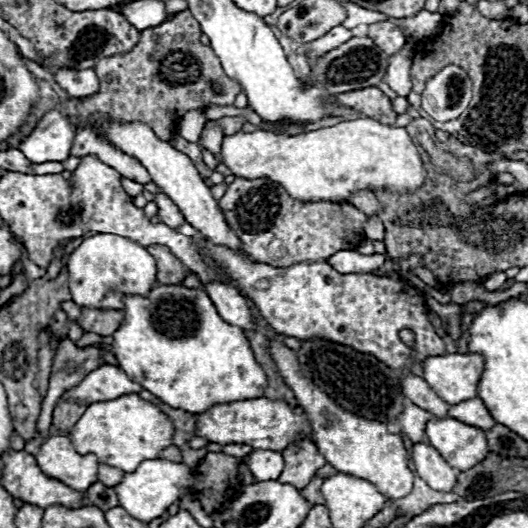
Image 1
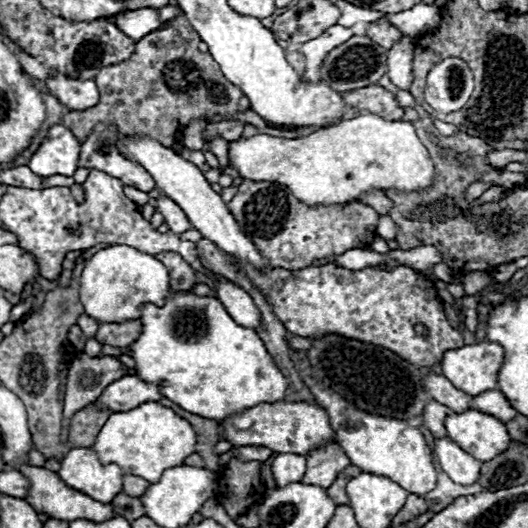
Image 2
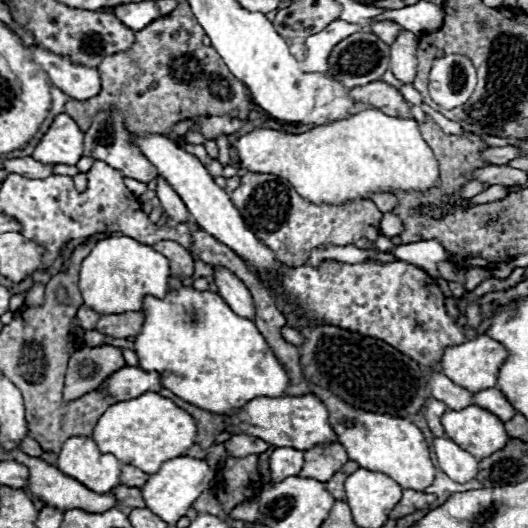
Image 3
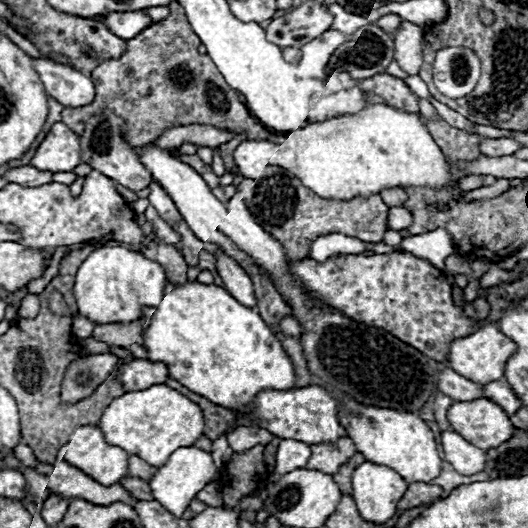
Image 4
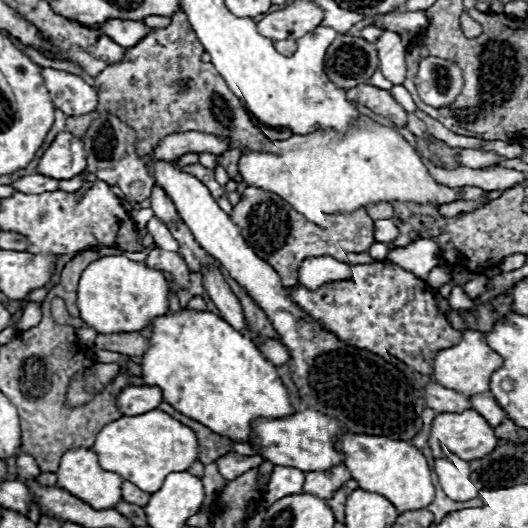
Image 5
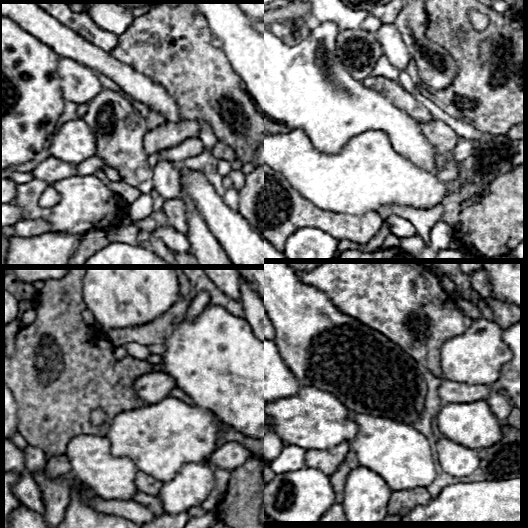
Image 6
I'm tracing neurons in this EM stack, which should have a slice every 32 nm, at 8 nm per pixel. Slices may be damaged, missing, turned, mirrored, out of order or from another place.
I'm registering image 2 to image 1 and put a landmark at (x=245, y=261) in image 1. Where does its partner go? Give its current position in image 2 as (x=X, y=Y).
(x=256, y=264)

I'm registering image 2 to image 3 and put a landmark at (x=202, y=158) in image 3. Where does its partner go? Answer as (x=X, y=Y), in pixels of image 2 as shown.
(x=200, y=166)

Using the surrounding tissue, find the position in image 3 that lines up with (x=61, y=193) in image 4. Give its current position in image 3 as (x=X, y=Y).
(x=66, y=185)

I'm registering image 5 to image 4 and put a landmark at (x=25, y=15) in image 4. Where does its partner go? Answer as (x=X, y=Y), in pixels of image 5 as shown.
(x=28, y=23)

